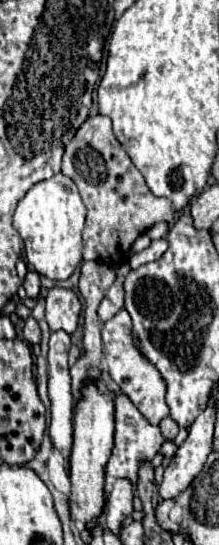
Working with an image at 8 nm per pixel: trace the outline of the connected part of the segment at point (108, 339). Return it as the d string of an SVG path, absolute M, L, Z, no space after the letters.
M121 309L113 319L109 319L103 325L101 337L103 337L103 345L105 345L105 359L107 359L107 365L109 365L109 375L121 387L121 391L133 401L133 405L151 423L159 425L159 421L169 415L169 407L165 403L165 381L163 381L161 373L137 351L137 347L133 347L129 313L125 309Z

